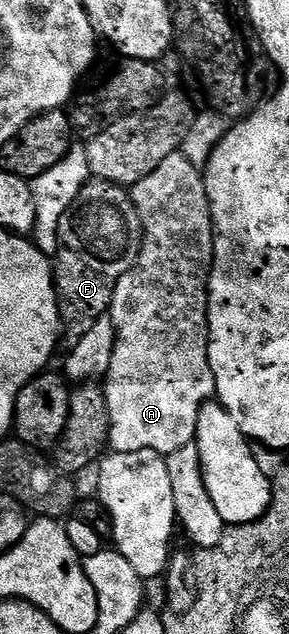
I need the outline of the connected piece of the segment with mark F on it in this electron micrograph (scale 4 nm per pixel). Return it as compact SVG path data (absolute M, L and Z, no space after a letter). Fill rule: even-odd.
M89 179L70 209L66 209L56 230L57 244L80 243L80 251L68 247L54 259L56 302L60 304L62 335L69 339L69 344L79 343L82 336L109 314L114 289L136 264L143 240L144 223L129 188L105 179Z

